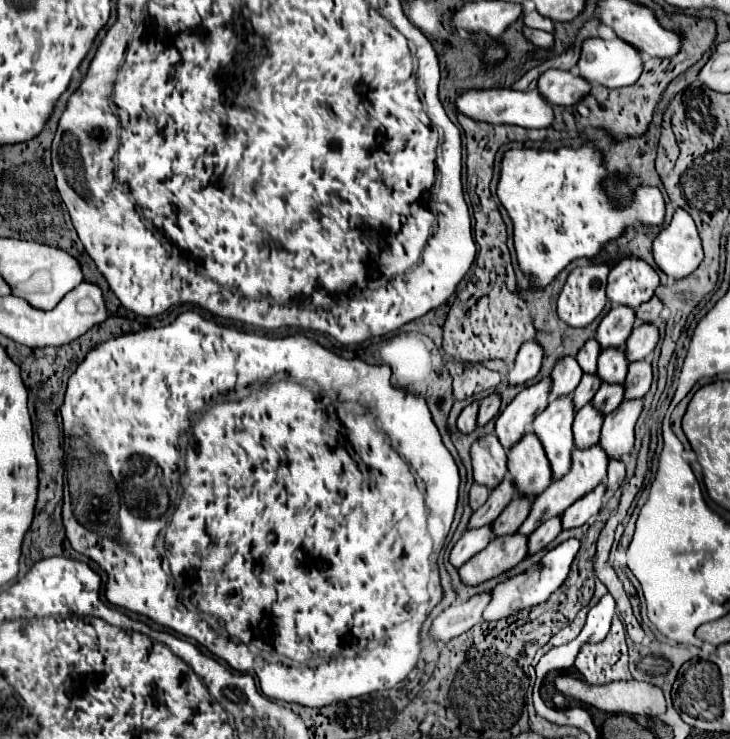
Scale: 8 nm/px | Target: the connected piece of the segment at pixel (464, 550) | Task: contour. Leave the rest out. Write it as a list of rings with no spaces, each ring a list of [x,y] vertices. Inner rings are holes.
[[[481,526],[477,530],[467,530],[451,550],[451,564],[457,568],[463,566],[473,554],[481,552],[491,542],[491,538],[493,538],[493,534],[489,534],[489,526]]]

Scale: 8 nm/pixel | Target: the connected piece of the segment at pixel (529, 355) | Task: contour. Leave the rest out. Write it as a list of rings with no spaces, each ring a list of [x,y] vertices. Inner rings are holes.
[[[533,338],[529,342],[525,342],[525,346],[521,346],[517,360],[515,360],[515,368],[509,372],[509,384],[523,384],[531,378],[535,378],[541,370],[541,344]]]

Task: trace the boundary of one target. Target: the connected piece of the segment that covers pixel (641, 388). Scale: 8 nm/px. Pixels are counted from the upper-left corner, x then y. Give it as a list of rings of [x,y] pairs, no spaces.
[[[647,360],[629,364],[629,378],[625,380],[625,400],[643,398],[653,382],[653,368]]]

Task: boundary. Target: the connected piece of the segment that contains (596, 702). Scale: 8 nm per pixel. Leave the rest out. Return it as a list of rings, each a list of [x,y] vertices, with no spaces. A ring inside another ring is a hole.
[[[559,676],[555,680],[555,688],[565,694],[573,696],[585,704],[591,704],[603,712],[621,712],[621,714],[639,714],[639,716],[661,716],[667,710],[663,690],[659,686],[653,686],[651,682],[637,682],[637,680],[625,680],[625,682],[613,682],[613,684],[589,684],[585,680],[577,680],[571,676]]]

